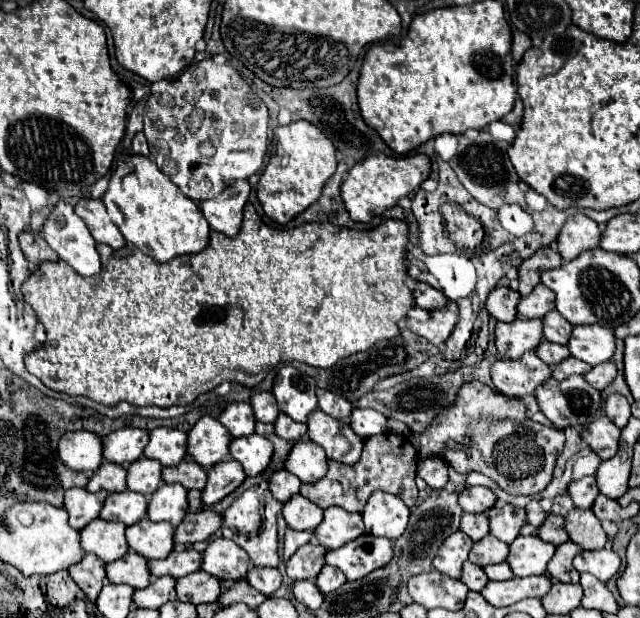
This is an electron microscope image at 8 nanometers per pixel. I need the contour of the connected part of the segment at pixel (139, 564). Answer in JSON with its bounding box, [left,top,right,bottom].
[107,552,151,588]

